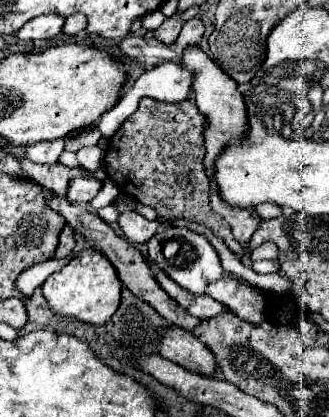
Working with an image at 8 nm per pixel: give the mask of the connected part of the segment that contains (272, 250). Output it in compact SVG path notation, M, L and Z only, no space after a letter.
M263 242L261 246L257 246L251 252L251 260L263 260L263 258L277 258L279 256L279 248L275 246L275 242Z

